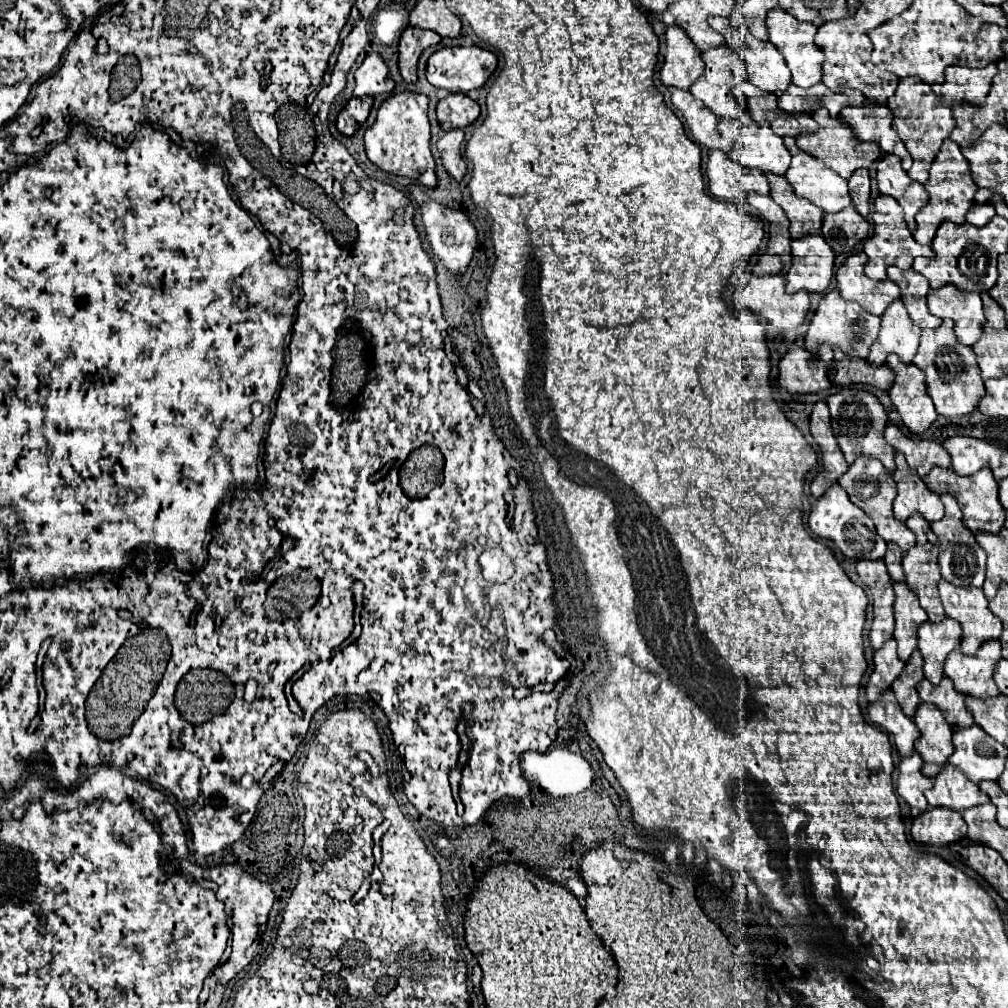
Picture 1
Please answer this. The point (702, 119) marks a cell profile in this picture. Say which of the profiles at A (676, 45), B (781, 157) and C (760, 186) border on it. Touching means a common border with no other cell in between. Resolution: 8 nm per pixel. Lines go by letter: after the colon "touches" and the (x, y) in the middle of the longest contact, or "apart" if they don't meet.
A: touches (679, 87)
B: touches (731, 143)
C: touches (718, 150)

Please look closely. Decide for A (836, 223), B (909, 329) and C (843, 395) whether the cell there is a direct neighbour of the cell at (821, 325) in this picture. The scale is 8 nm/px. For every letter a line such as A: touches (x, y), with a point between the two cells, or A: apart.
A: apart
B: touches (879, 328)
C: apart

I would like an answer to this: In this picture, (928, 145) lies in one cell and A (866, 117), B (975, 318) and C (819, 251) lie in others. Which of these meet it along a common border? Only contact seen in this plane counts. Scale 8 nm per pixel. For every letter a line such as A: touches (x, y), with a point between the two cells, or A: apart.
A: touches (900, 137)
B: apart
C: apart

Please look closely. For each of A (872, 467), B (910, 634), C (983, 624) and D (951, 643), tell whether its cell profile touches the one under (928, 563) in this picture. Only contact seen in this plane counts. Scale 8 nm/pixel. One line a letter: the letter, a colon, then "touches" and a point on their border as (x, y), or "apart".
A: touches (912, 533)
B: touches (917, 598)
C: touches (940, 597)
D: touches (936, 621)

